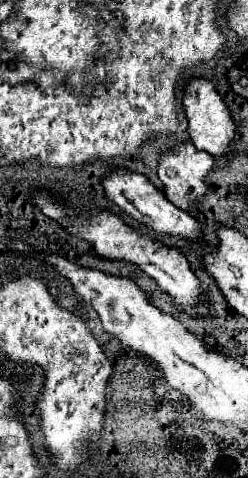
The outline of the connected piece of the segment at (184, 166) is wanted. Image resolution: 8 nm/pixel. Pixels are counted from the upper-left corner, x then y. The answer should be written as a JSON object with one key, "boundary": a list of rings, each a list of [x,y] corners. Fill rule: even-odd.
{"boundary":[[[183,143],[183,145],[179,145],[175,151],[163,155],[163,157],[159,159],[159,169],[157,169],[157,173],[159,173],[159,179],[163,181],[163,185],[165,185],[165,189],[167,189],[167,191],[165,191],[167,199],[169,199],[171,203],[175,203],[179,209],[183,209],[183,211],[187,211],[189,215],[197,217],[197,215],[201,213],[201,211],[197,209],[197,205],[199,205],[199,201],[201,201],[201,199],[207,195],[207,191],[209,191],[207,177],[209,177],[209,173],[213,171],[213,167],[215,167],[215,159],[213,159],[209,153],[195,149],[193,143]]]}

